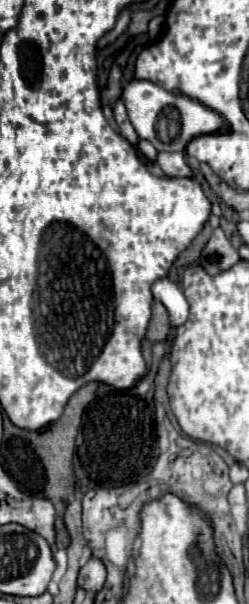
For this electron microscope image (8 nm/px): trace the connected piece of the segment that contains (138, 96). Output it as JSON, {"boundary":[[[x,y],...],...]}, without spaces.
{"boundary":[[[130,80],[122,88],[122,100],[128,110],[128,118],[138,132],[140,138],[146,138],[154,144],[158,152],[162,150],[178,150],[184,152],[188,142],[202,134],[212,134],[218,130],[224,130],[224,120],[210,108],[202,106],[198,100],[192,100],[178,92],[168,92],[162,86],[150,82],[150,80]]]}

